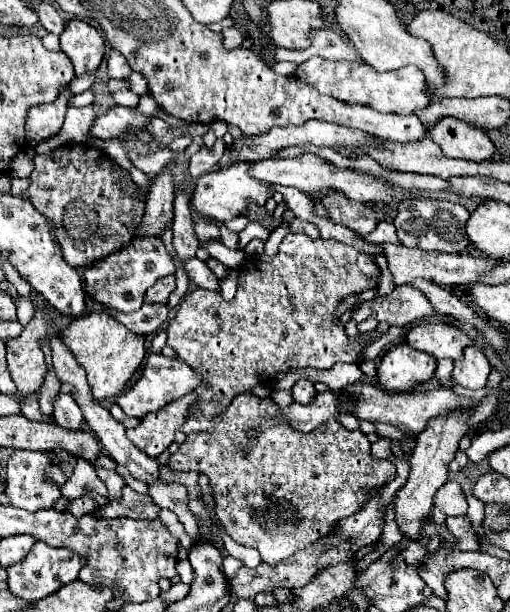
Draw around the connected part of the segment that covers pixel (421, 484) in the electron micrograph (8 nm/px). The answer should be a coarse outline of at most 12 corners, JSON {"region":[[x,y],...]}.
{"region":[[473,411],[435,417],[417,437],[395,523],[419,541]]}

